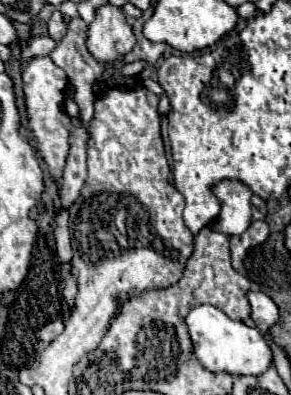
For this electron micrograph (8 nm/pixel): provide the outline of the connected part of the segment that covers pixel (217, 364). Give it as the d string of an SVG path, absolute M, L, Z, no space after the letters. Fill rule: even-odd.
M199 305L187 315L187 327L193 339L195 355L199 363L209 371L225 371L231 375L259 377L273 365L273 353L265 337L243 321L233 321L213 305Z

